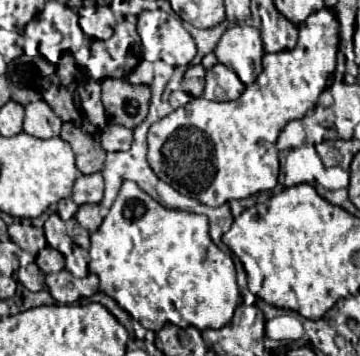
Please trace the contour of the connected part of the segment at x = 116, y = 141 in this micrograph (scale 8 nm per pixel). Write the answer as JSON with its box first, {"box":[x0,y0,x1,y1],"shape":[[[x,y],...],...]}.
{"box":[101,124,133,150],"shape":[[[109,124],[101,132],[101,144],[105,150],[127,150],[131,148],[131,142],[133,142],[133,130],[129,128]]]}

